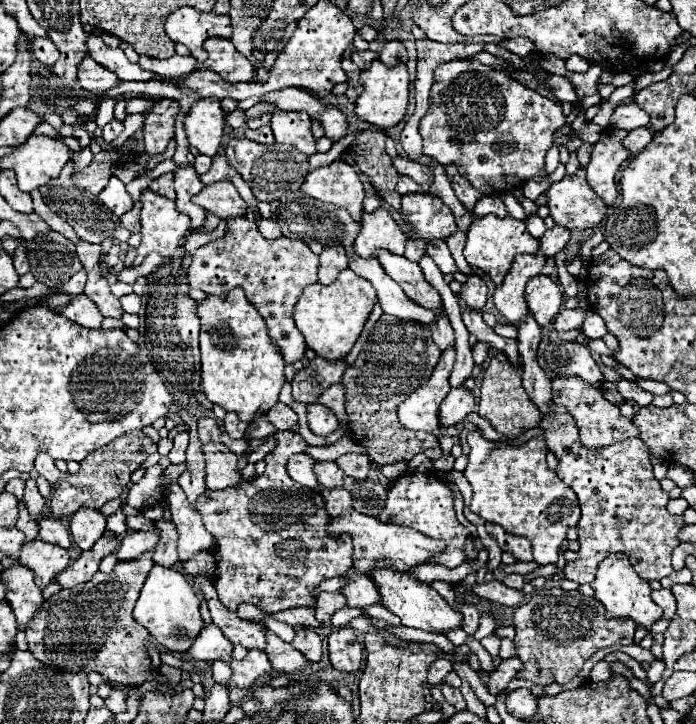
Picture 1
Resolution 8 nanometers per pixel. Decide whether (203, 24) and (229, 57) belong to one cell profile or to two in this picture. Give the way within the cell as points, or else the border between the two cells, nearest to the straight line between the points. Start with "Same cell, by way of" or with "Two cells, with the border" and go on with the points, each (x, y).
Two cells, with the border (201, 63), (204, 62), (204, 60), (206, 60), (207, 58), (207, 53), (205, 53), (203, 45), (208, 38), (222, 37), (231, 39)

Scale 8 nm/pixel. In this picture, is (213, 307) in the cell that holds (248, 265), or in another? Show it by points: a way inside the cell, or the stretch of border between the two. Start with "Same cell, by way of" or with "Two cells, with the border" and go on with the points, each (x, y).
Two cells, with the border (207, 295), (223, 298), (234, 288), (240, 287), (244, 289), (248, 300), (256, 307), (268, 328)

